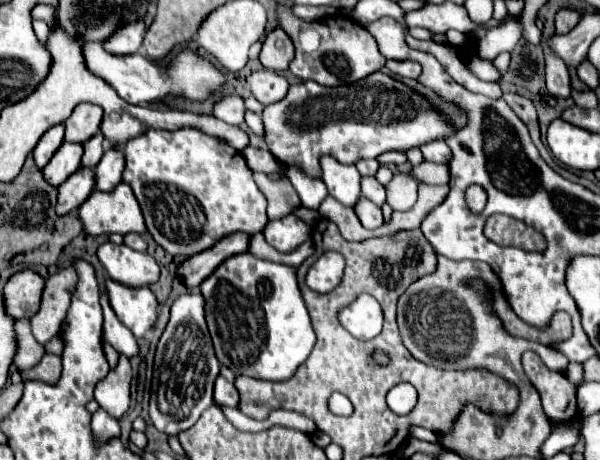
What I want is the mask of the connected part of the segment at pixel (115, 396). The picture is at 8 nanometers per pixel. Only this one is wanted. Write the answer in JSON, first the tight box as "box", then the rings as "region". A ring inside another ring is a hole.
{"box":[95,357,131,419],"region":[[[121,357],[119,365],[111,369],[105,381],[99,381],[95,387],[95,401],[115,419],[119,419],[129,407],[129,381],[131,381],[129,359]]]}

